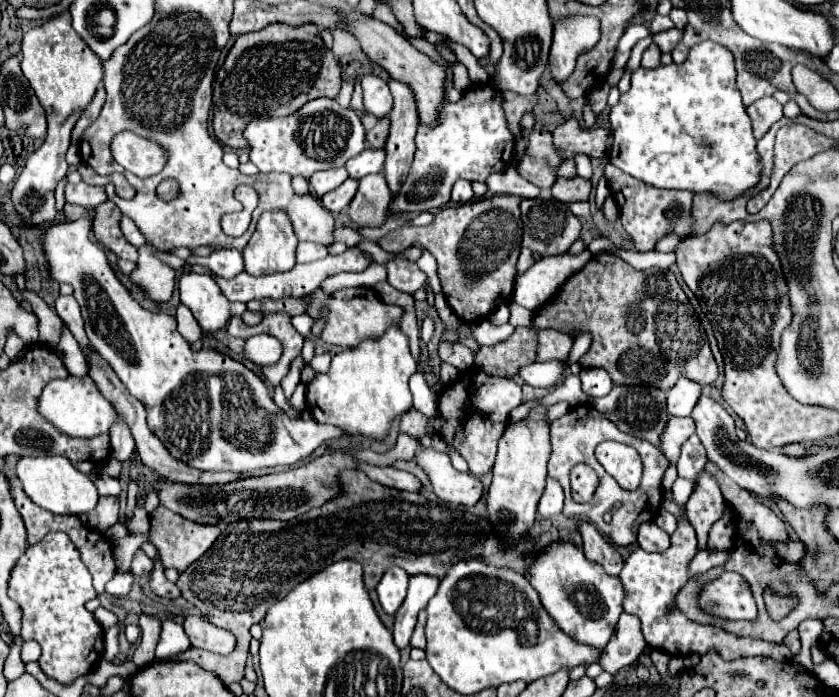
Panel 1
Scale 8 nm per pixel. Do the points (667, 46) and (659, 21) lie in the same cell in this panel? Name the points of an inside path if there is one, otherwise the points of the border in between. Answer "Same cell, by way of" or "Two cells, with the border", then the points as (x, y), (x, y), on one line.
Two cells, with the border (653, 37), (655, 34), (660, 34), (661, 32), (670, 30), (674, 27)

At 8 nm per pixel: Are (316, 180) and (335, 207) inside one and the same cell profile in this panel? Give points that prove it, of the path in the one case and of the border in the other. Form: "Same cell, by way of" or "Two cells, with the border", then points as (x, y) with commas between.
Two cells, with the border (320, 199), (325, 194), (331, 192), (331, 190), (341, 186), (350, 177)

